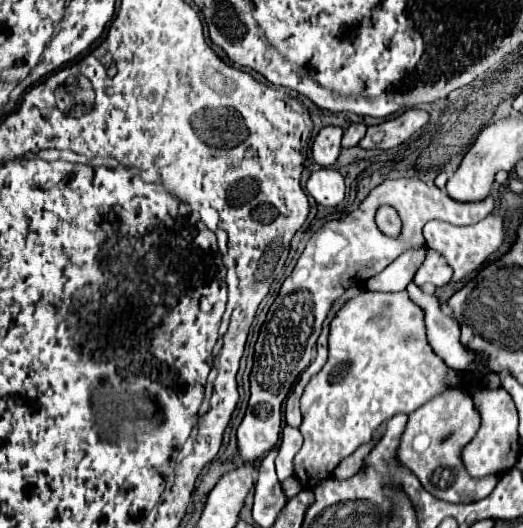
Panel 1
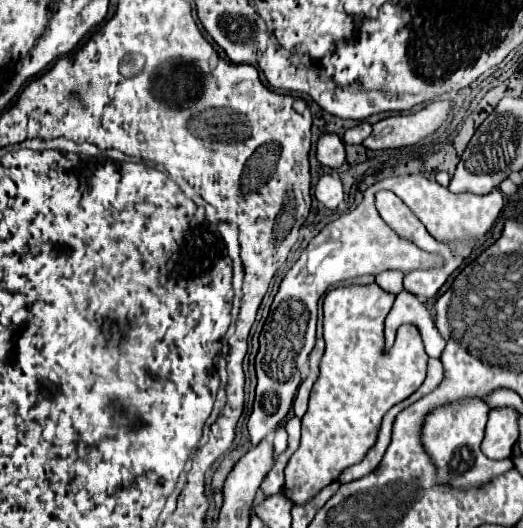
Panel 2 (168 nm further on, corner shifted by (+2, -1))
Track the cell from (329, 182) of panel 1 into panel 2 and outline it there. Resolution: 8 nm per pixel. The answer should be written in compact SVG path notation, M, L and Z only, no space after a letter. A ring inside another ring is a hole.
M332 174L320 176L320 180L316 182L316 188L314 188L314 194L316 194L318 202L322 202L330 210L334 210L344 200L342 182L338 176L332 176Z

